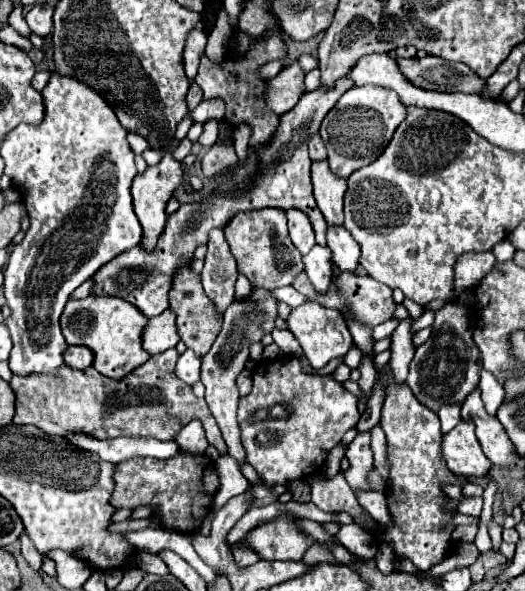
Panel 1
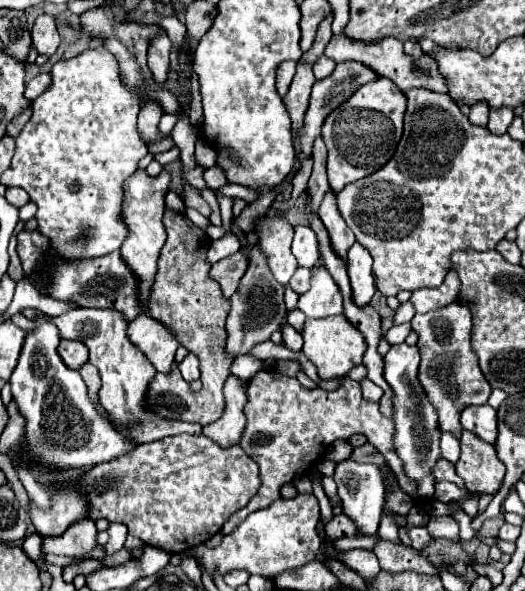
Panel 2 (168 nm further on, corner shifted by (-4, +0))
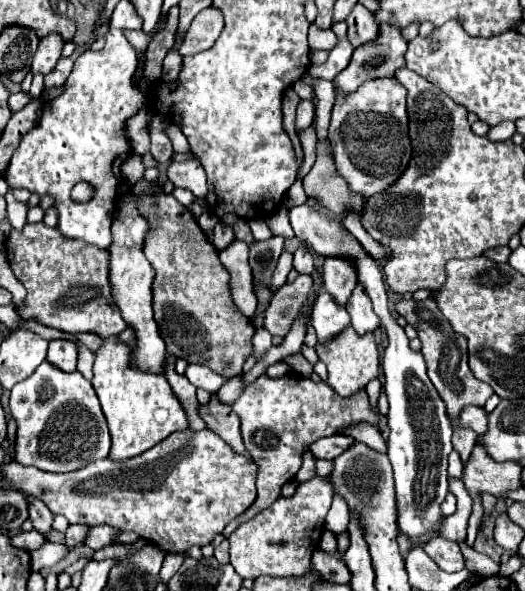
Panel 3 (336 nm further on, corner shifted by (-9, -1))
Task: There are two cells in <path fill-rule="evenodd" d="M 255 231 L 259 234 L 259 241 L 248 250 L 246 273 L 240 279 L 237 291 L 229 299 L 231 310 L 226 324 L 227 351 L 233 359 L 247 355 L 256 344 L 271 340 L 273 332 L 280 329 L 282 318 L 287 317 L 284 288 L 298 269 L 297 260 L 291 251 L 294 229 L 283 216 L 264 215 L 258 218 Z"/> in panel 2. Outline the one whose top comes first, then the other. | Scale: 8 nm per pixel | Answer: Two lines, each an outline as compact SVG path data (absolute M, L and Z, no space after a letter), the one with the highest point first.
M264 215L255 221L255 231L259 234L257 246L266 253L274 279L282 285L288 285L298 269L297 260L291 251L293 226L283 216Z
M255 243L246 255L249 264L246 273L240 279L237 291L229 301L231 310L227 319L227 351L233 359L237 356L247 355L247 352L265 340L271 340L273 332L280 329L280 322L287 317L287 309L284 305L285 285L274 279L267 263L266 253Z

